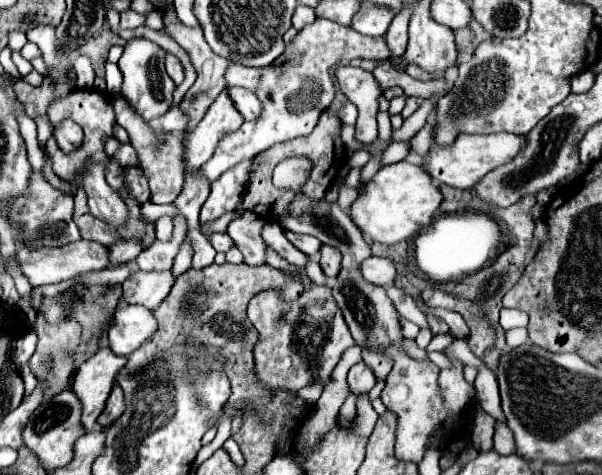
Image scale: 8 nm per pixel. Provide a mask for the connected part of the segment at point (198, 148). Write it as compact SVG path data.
M223 91L209 107L205 117L183 135L183 167L185 171L197 171L217 149L219 141L237 131L243 125L243 117L235 109L227 91Z

